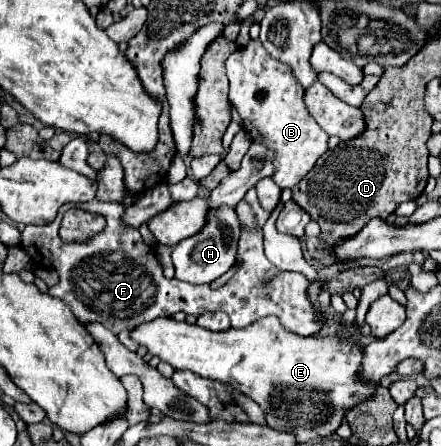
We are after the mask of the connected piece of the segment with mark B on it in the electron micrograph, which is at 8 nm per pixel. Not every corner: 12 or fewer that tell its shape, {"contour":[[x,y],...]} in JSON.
{"contour":[[259,39],[227,59],[229,101],[293,189],[327,151],[303,89]]}

